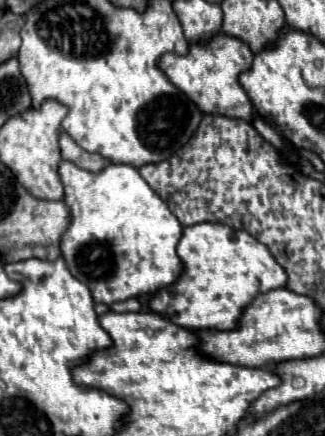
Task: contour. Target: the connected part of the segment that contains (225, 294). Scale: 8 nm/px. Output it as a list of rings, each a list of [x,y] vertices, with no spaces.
[[[221,223],[191,225],[183,229],[177,251],[185,263],[185,273],[171,287],[153,295],[151,309],[193,331],[237,329],[243,309],[259,293],[287,285],[287,273],[271,251],[243,229],[231,229]]]

